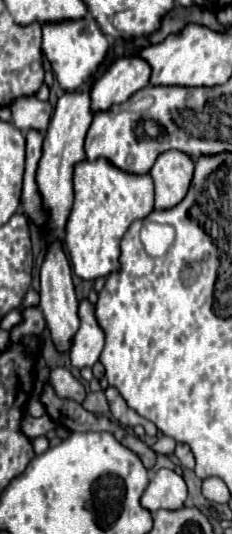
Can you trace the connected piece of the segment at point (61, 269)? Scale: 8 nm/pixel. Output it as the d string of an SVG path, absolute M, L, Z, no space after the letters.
M54 244L42 264L40 270L40 310L46 320L46 328L52 336L52 342L58 352L70 352L74 334L78 332L80 318L78 318L78 298L74 294L74 284L72 284L72 272L70 264L60 248L60 244Z

